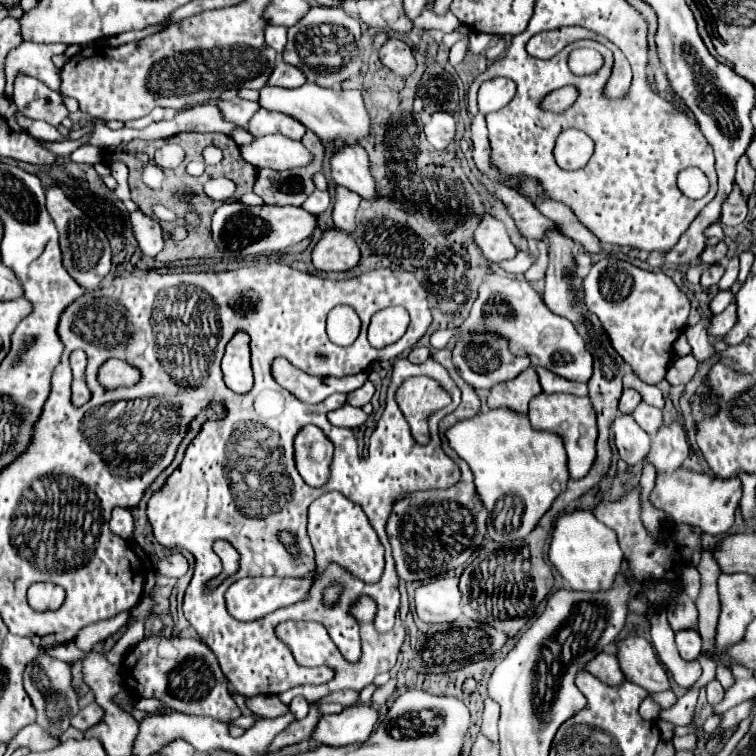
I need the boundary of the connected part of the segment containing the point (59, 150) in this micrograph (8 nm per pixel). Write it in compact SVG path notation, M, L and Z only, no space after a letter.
M87 133L79 140L64 140L61 142L43 141L42 144L57 156L69 157L81 145L88 143L90 133Z

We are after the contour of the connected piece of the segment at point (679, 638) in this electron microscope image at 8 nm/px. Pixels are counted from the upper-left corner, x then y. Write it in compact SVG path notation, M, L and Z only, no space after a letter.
M684 629L676 633L676 645L680 651L680 657L686 661L694 661L700 657L702 651L702 639L696 629Z

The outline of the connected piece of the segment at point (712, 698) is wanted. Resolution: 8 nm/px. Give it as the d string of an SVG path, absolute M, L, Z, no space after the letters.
M710 681L708 685L706 685L706 693L708 693L708 703L714 707L714 705L718 705L720 701L722 701L722 697L724 697L724 687L720 685L720 681Z

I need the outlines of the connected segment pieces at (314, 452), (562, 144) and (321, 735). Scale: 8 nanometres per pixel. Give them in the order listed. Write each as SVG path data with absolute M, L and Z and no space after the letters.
M307 425L294 440L295 464L298 473L310 487L320 487L328 481L332 463L332 443L317 426Z
M570 128L560 133L553 152L560 167L570 171L578 170L592 157L594 142L584 132Z
M350 705L338 715L322 715L314 739L332 747L362 743L372 735L378 719L380 713L372 705Z

